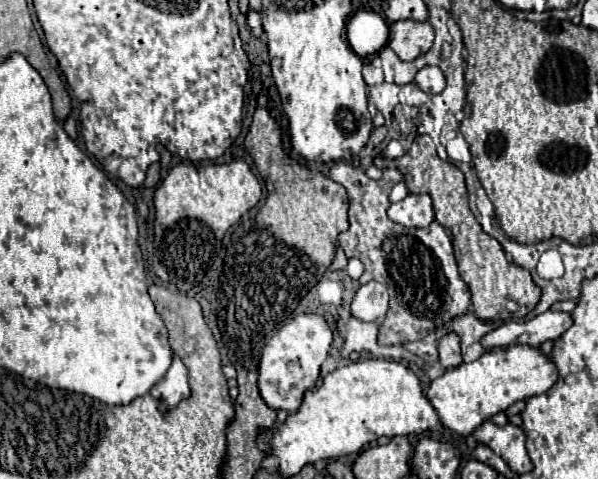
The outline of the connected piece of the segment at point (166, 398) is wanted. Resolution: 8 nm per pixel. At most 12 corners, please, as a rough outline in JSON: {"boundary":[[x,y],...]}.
{"boundary":[[179,357],[151,387],[159,411],[189,399],[189,373]]}

